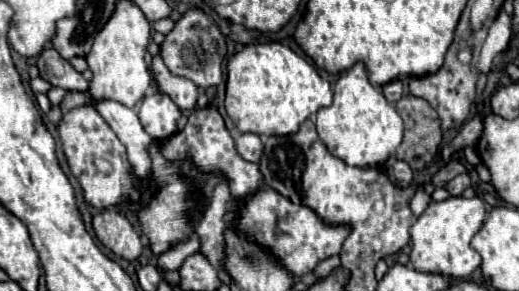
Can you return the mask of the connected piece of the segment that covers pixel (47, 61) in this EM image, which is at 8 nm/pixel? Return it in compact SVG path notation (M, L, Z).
M45 49L37 57L37 67L41 77L51 85L63 87L67 91L85 91L89 87L83 75L77 73L55 49Z

